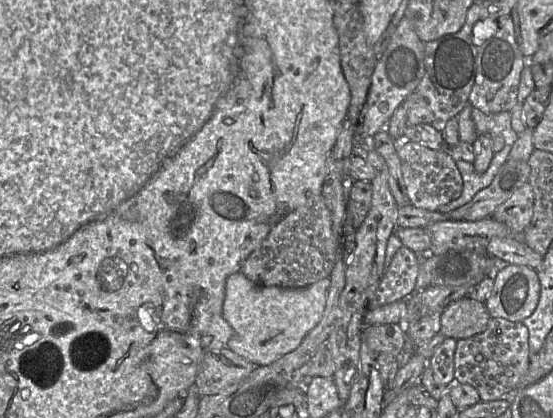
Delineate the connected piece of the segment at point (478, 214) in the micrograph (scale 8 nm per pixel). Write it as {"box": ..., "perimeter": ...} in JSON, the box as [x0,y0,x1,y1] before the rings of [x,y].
{"box":[447,159,530,221],"perimeter":[[[507,159],[492,182],[465,205],[447,213],[449,221],[479,221],[491,217],[495,209],[518,188],[528,183],[530,166],[524,160]]]}

